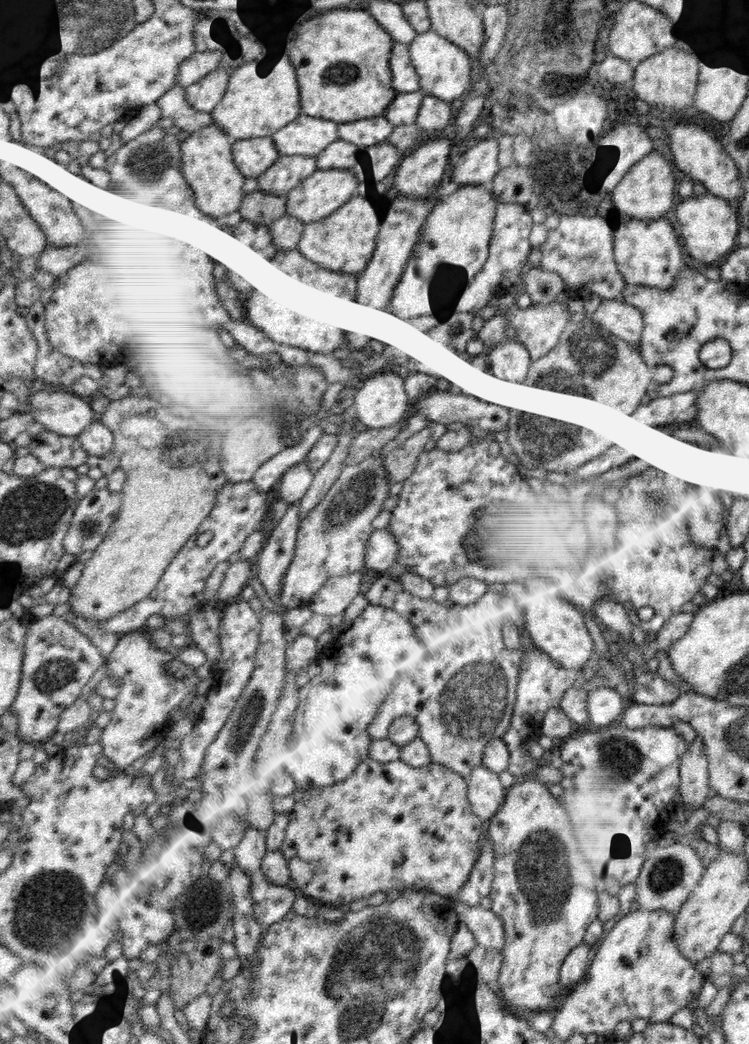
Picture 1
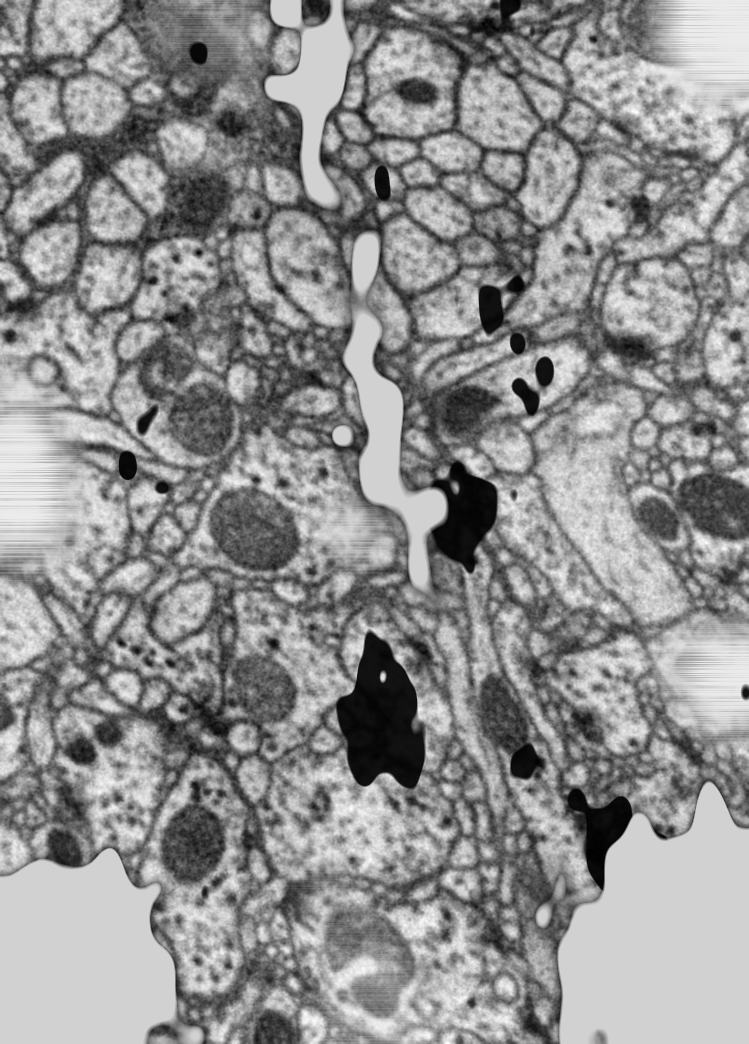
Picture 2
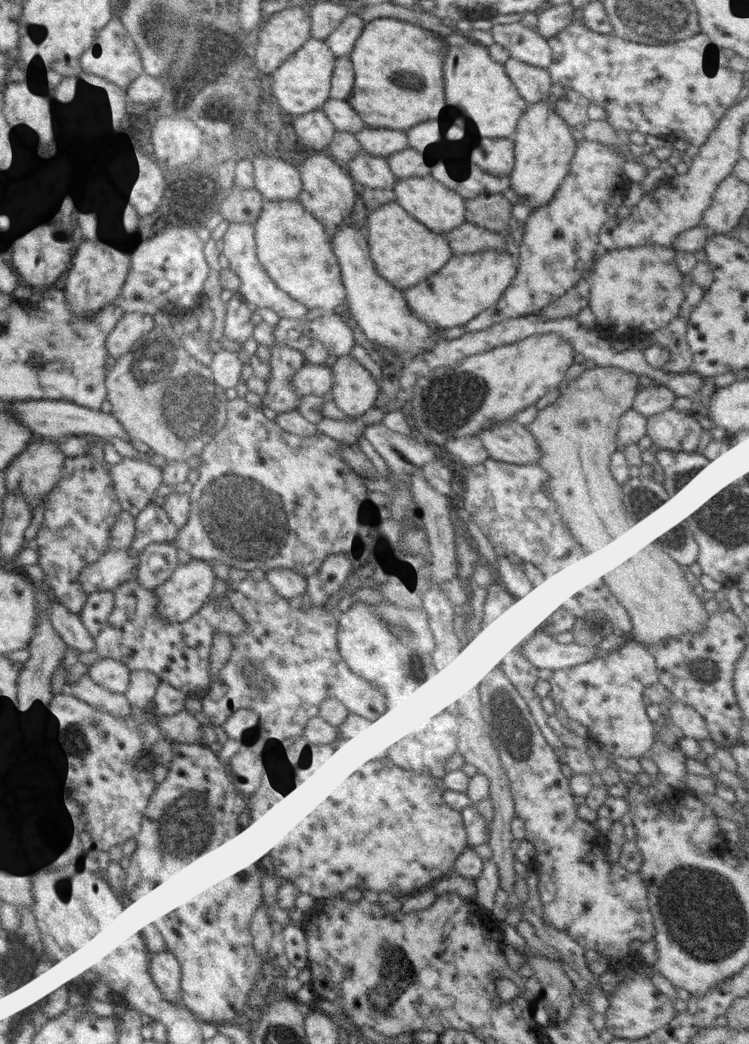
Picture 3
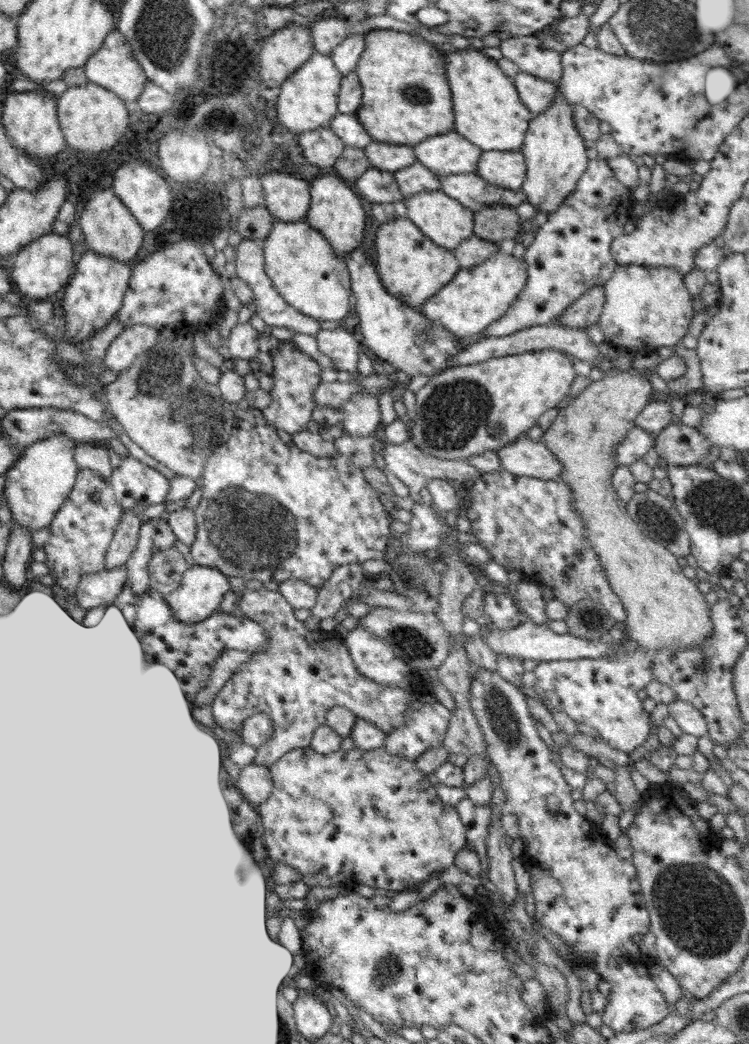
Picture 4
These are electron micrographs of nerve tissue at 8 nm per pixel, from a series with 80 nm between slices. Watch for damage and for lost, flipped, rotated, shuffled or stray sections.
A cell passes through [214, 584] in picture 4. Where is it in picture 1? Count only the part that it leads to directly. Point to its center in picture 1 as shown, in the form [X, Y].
[558, 630]

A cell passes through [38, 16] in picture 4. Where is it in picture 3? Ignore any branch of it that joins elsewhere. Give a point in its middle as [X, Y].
[58, 20]

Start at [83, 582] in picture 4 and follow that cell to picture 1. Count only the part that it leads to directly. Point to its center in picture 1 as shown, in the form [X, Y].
[467, 514]

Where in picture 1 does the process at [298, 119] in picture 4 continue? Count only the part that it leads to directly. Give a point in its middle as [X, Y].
[444, 70]

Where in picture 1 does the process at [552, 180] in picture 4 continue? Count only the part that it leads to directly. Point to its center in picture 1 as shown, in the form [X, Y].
[207, 165]

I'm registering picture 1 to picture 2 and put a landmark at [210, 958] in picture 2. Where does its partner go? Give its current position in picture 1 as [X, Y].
[526, 976]

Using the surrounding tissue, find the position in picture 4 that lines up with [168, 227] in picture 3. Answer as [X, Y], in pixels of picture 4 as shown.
[175, 237]

